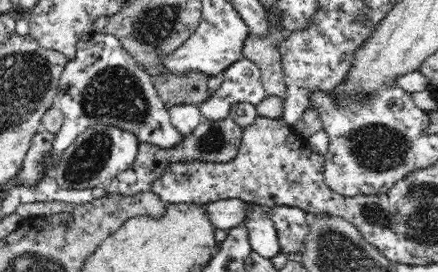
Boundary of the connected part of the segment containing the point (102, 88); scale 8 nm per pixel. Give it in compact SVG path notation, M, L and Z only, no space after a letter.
M94 30L82 36L76 44L76 58L68 61L61 74L53 104L63 113L63 124L52 142L52 159L45 162L45 165L53 163L53 168L59 164L61 152L93 124L119 125L125 132L133 133L140 143L151 143L165 150L183 144L183 135L172 125L170 112L156 91L154 77L113 35Z

